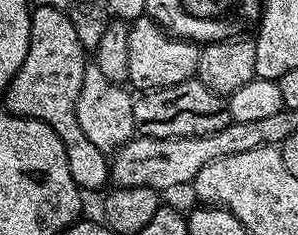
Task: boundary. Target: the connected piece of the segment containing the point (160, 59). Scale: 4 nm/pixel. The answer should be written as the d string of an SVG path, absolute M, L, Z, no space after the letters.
M148 16L137 18L134 22L129 23L127 49L128 85L137 92L162 90L190 81L196 75L201 55L201 46L198 43L187 42L183 38L174 38Z

